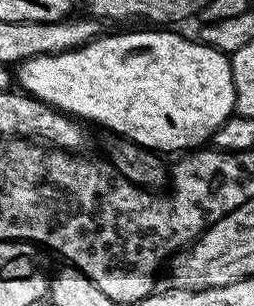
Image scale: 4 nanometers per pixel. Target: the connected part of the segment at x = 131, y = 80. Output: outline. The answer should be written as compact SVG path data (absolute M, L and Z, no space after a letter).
M124 29L121 35L108 35L108 33L101 34L99 39L93 39L91 43L88 43L84 47L79 47L78 49L74 49L73 51L63 51L62 53L58 53L57 55L39 55L38 57L34 57L33 59L25 59L23 63L19 64L18 67L18 87L19 90L33 95L36 99L40 99L43 103L49 103L51 107L57 107L60 111L63 111L65 115L73 116L81 121L87 121L89 119L92 123L101 123L102 126L105 127L106 130L112 131L113 136L123 137L126 139L133 139L135 143L138 145L142 145L143 147L149 147L150 150L155 151L157 153L165 153L164 151L180 151L176 153L184 153L189 149L199 148L201 145L207 144L209 140L211 140L212 135L216 130L222 126L222 124L227 121L227 119L234 114L236 110L236 98L234 97L234 81L232 80L232 61L229 56L225 55L224 52L219 51L218 49L214 49L213 47L208 47L205 43L197 41L195 38L192 39L183 39L180 35L175 35L175 30L172 29L140 29L144 31L132 31L136 29Z

